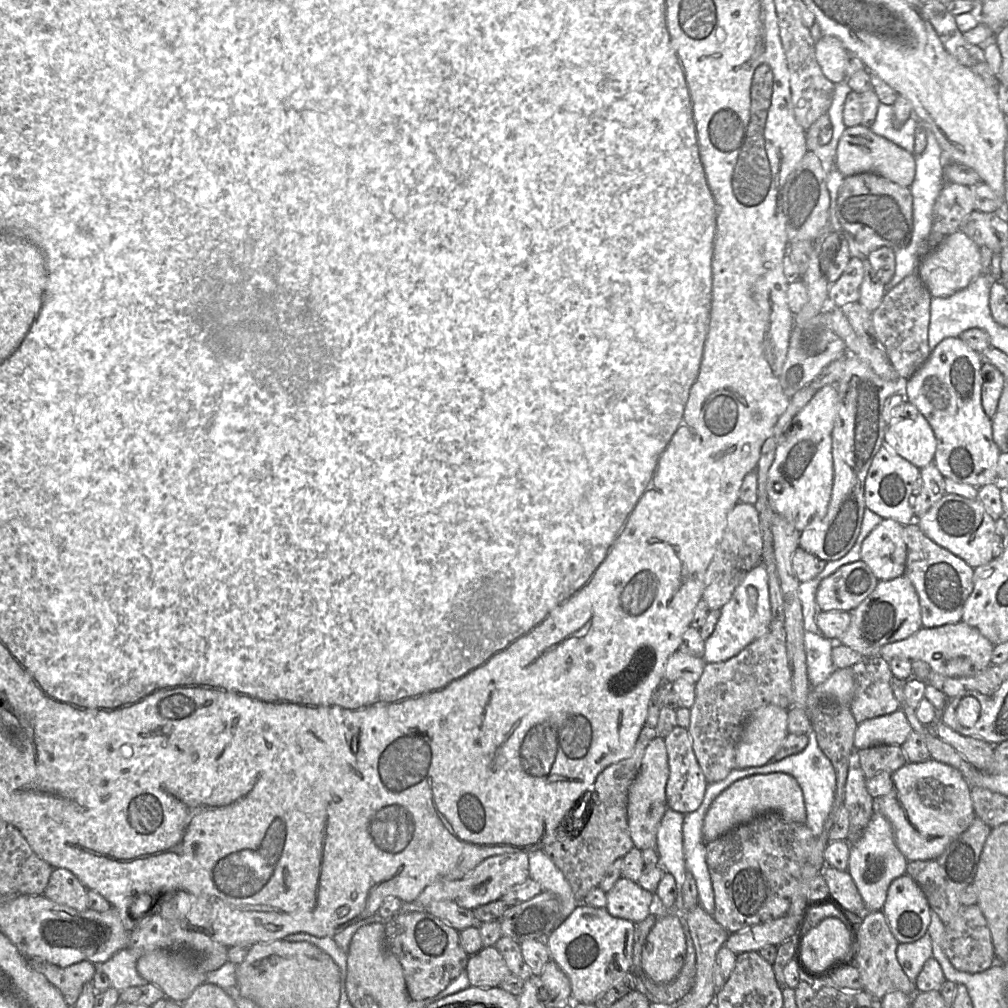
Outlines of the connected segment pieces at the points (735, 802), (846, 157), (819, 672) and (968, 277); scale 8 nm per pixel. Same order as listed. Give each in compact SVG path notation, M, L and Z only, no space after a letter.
M784 772L756 774L733 783L712 802L704 818L703 837L707 843L712 842L735 827L769 812L777 813L790 822L806 823L803 791L790 774Z
M859 124L846 127L836 151L836 165L844 177L860 173L875 173L896 184L910 188L916 174L914 153L899 147L887 138L874 133L871 128Z
M805 631L807 675L812 688L823 683L836 670L831 657L832 649L836 643L823 635L819 636Z
M956 231L947 236L922 259L917 273L932 297L949 297L984 274L980 248L967 235Z

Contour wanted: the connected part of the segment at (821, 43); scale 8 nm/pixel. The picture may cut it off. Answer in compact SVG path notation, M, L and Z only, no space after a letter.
M823 36L815 42L815 57L825 75L834 84L847 79L846 67L849 51L841 41L832 36Z

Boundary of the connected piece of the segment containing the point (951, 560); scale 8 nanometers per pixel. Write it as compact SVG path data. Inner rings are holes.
M916 522L904 526L907 547L905 576L914 586L920 603L923 628L961 621L965 601L973 590L974 569L964 560L930 540Z

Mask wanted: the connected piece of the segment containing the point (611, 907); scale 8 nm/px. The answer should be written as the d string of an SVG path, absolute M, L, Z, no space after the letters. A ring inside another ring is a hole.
M620 877L606 893L607 911L614 917L638 923L654 912L659 904L656 893L642 888L638 882Z

